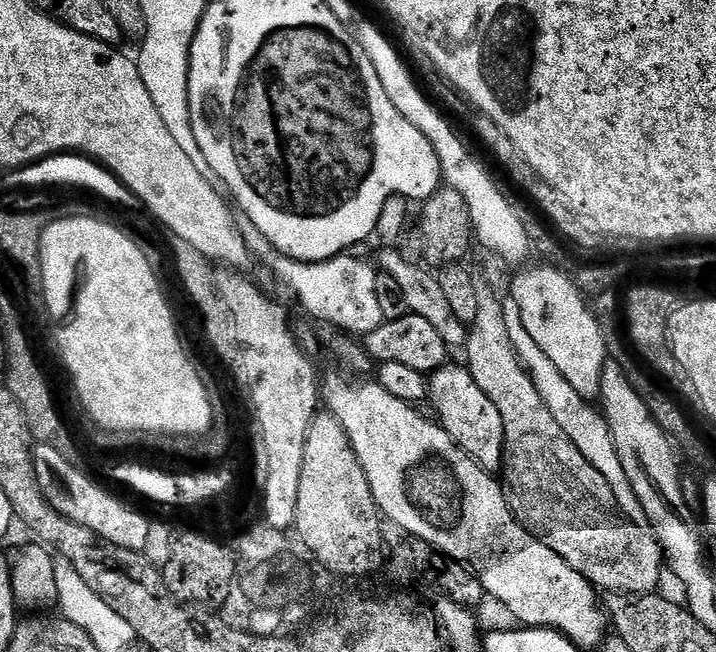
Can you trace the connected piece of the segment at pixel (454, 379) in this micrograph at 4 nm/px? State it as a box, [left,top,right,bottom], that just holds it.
[427,362,504,473]

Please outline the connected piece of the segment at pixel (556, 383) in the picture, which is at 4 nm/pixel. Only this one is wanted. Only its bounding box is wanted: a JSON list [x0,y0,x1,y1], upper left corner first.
[500,294,649,531]

